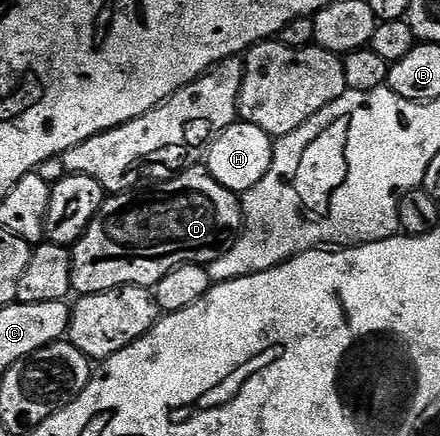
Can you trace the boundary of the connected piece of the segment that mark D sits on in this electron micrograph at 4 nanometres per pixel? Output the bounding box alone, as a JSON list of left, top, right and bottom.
[71,165,243,296]

